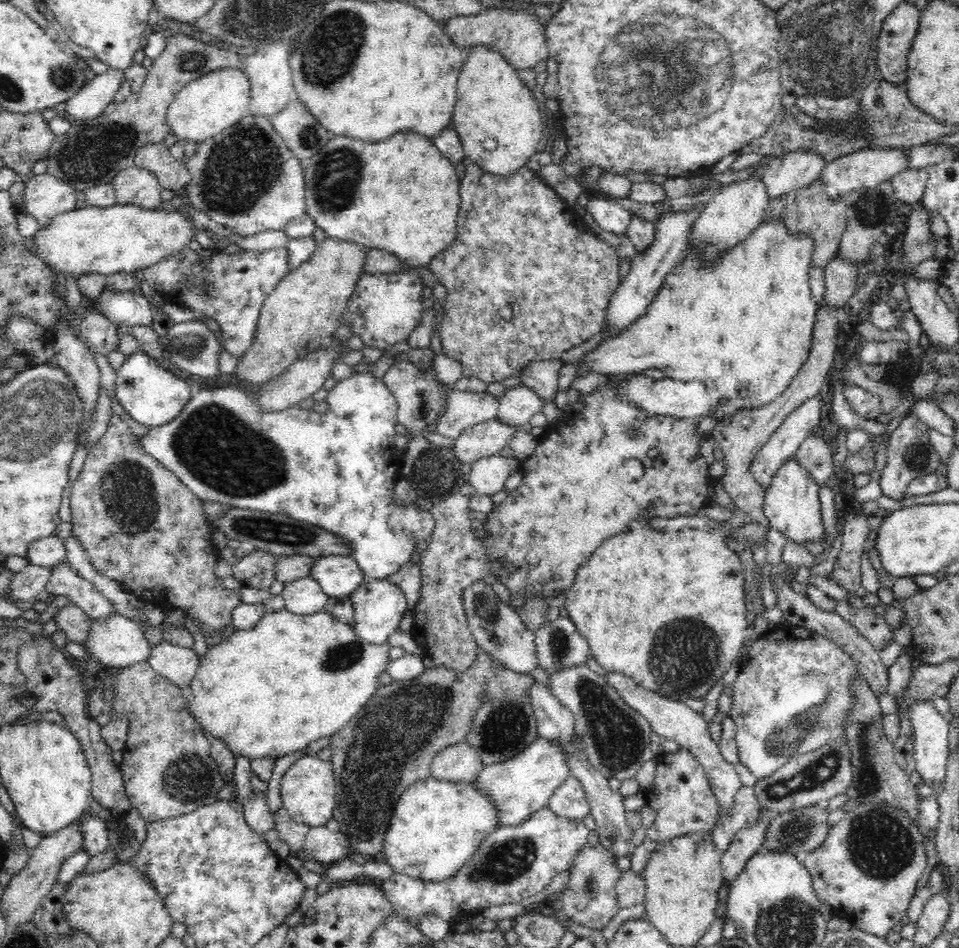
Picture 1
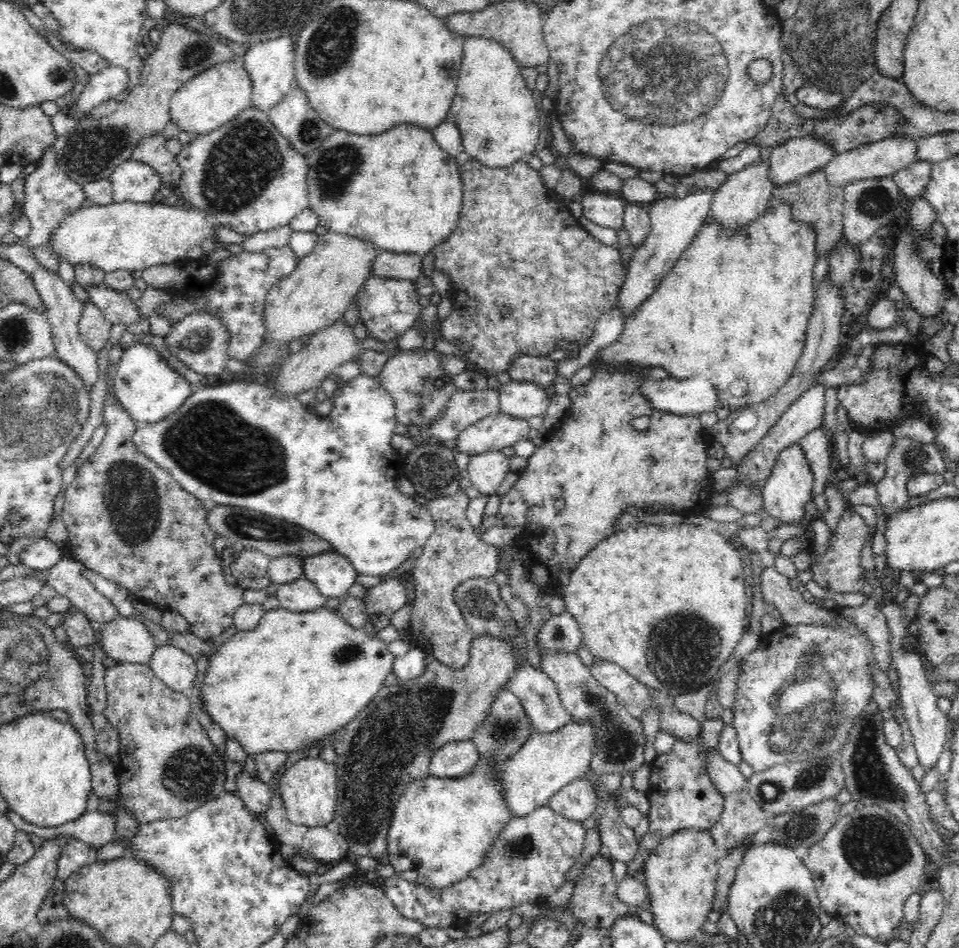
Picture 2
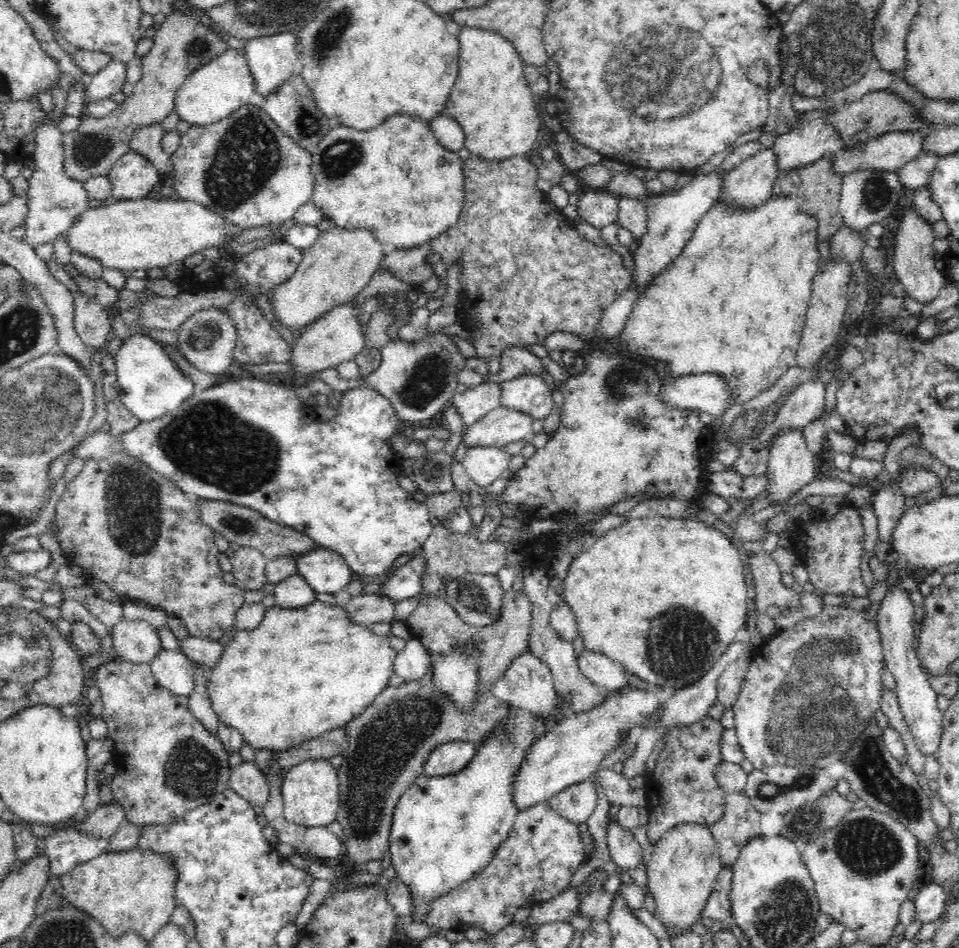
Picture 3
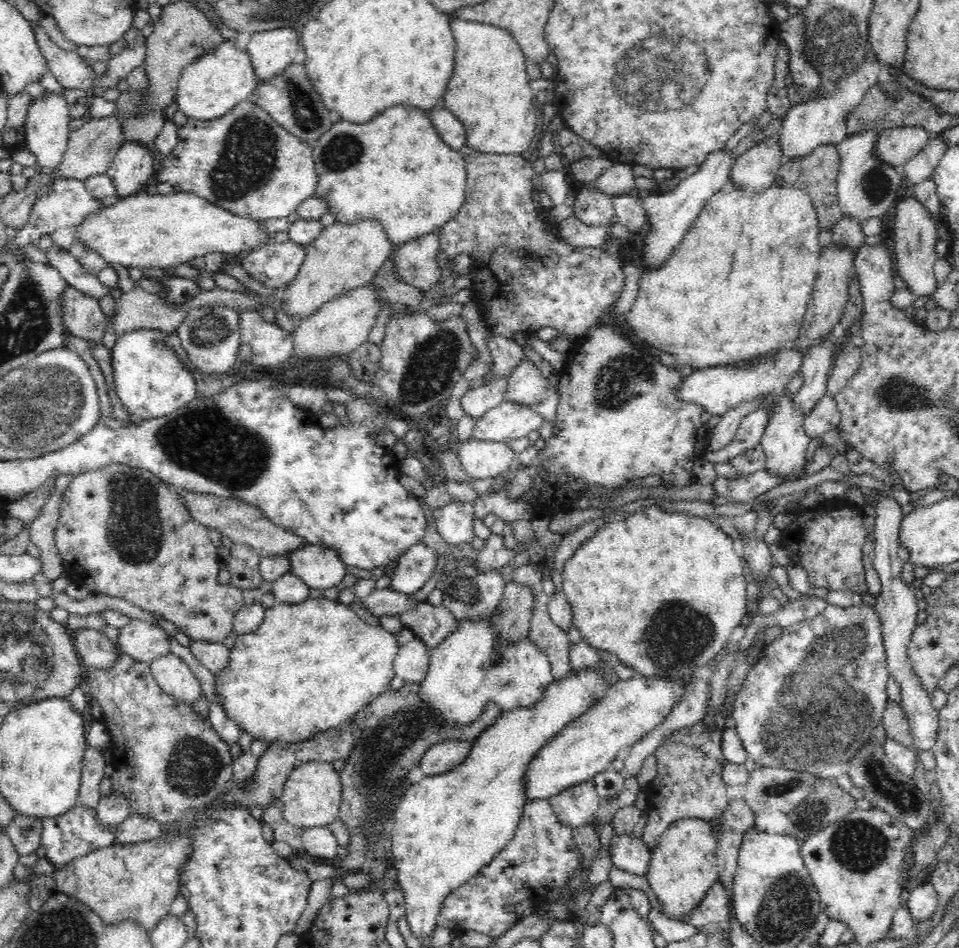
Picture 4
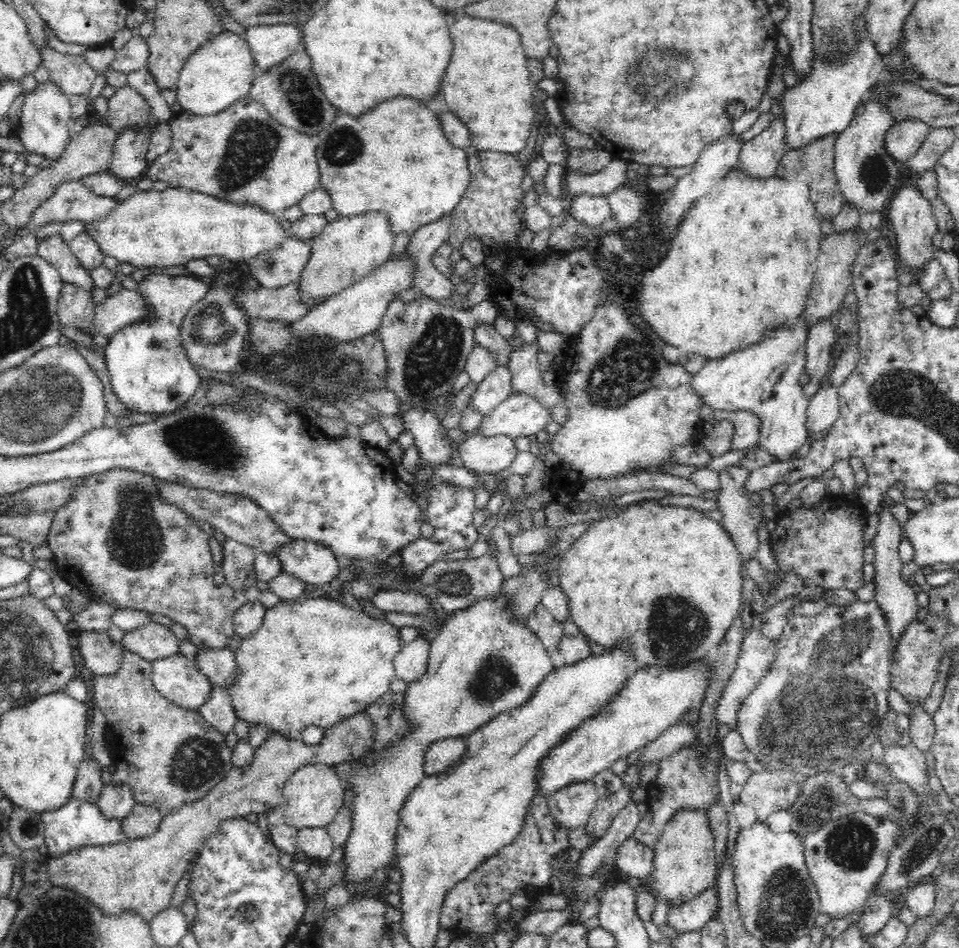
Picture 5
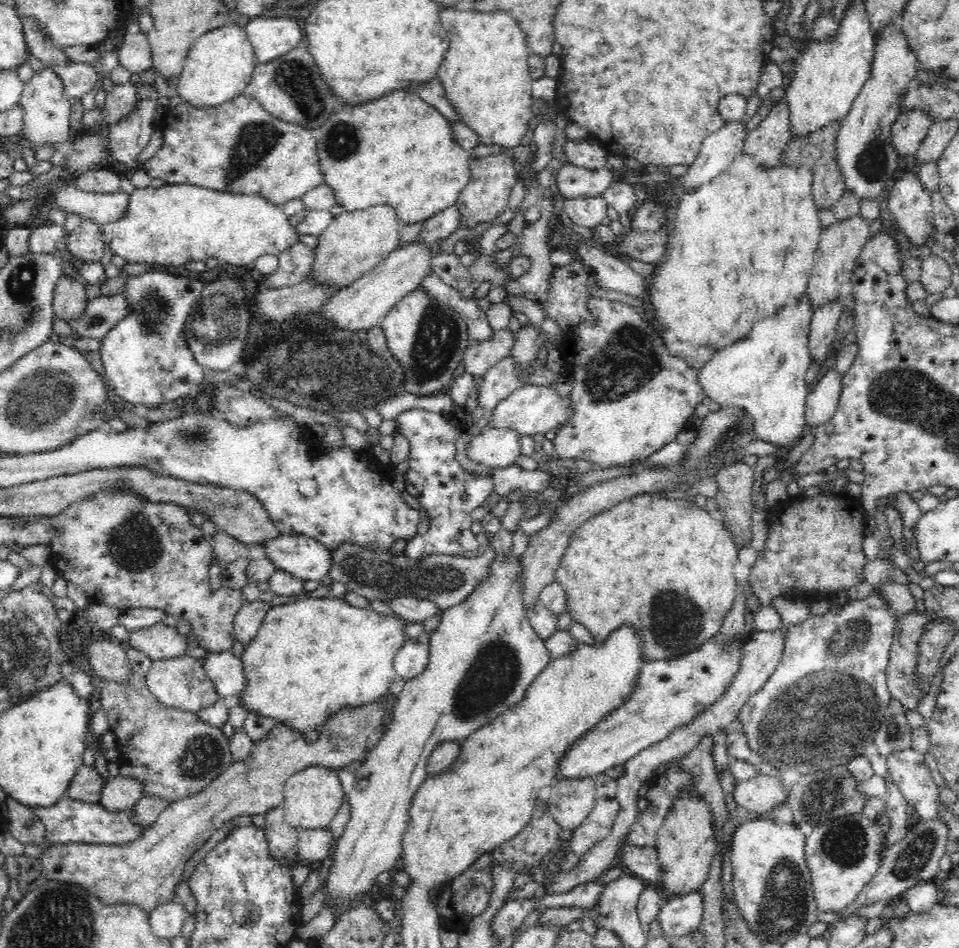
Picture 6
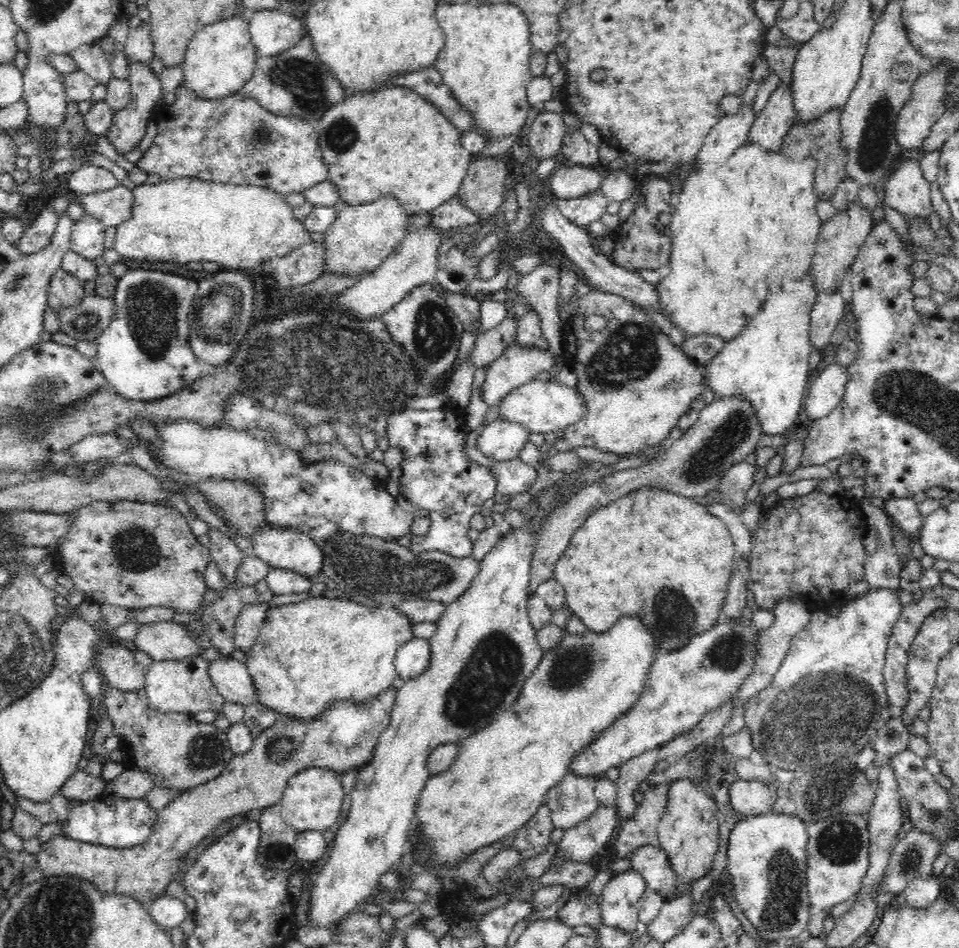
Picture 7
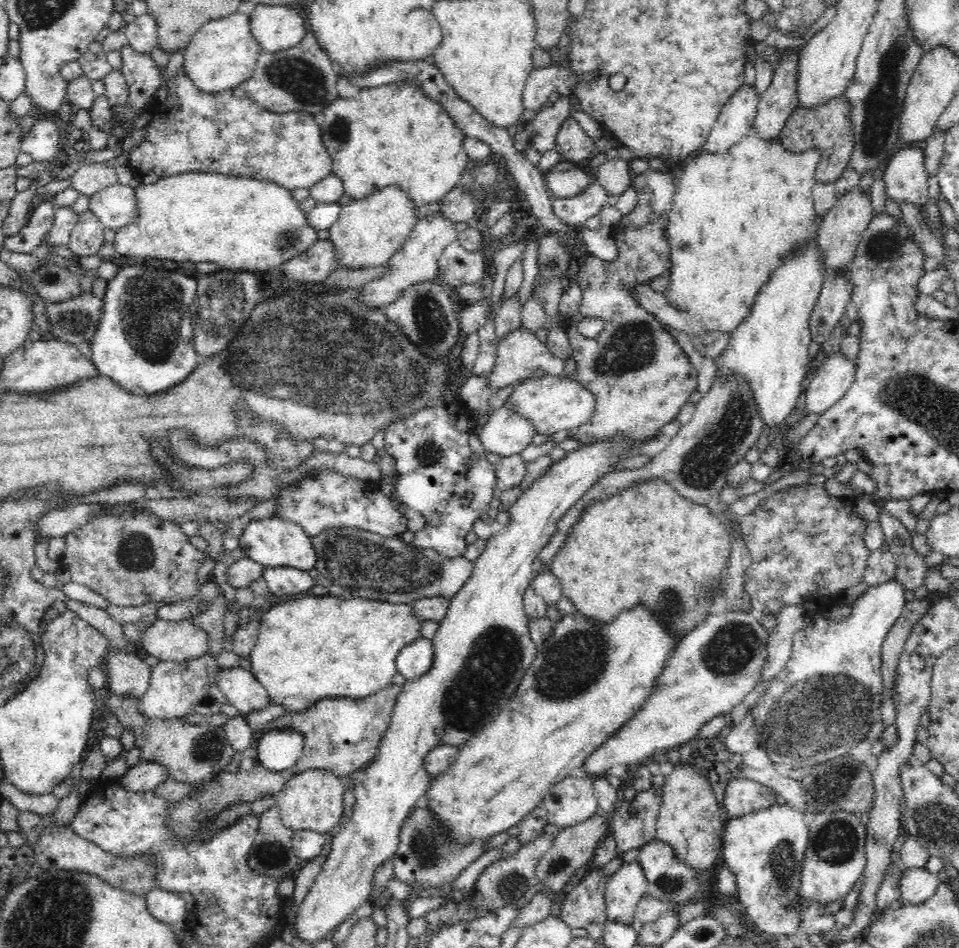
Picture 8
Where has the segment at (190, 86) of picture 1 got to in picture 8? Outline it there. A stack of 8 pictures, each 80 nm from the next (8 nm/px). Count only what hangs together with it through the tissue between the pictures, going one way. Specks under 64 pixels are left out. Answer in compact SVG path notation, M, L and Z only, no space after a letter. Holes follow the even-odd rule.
M249 8L233 13L230 17L215 19L202 24L184 48L183 67L190 80L202 91L220 92L238 87L254 72L261 46L251 34Z

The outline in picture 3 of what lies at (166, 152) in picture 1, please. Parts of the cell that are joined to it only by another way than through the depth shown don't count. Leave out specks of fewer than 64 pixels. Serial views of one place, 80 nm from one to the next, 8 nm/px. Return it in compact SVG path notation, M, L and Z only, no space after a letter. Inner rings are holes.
M161 122L138 126L132 132L129 142L130 148L150 160L151 164L161 172L162 177L174 172L174 165L171 163L170 156L162 150L160 144L164 132L164 126Z

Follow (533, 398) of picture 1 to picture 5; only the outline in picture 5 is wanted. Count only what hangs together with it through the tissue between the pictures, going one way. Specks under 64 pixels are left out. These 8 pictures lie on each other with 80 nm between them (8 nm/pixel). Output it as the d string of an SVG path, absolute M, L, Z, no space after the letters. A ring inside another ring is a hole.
M523 339L520 346L513 347L509 361L512 385L514 385L514 392L533 396L552 409L560 402L560 386L559 384L546 386L540 379L539 352L541 350L538 344Z

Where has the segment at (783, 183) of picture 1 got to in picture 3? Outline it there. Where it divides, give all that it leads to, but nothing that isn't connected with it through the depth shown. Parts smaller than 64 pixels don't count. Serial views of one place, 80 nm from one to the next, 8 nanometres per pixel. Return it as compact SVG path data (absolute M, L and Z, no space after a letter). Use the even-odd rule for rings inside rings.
M818 108L818 110L806 110L798 112L796 122L788 132L778 135L773 146L778 159L779 172L788 172L800 166L806 166L824 155L835 155L838 150L844 148L844 141L839 135L838 129L829 121L829 118L838 108Z

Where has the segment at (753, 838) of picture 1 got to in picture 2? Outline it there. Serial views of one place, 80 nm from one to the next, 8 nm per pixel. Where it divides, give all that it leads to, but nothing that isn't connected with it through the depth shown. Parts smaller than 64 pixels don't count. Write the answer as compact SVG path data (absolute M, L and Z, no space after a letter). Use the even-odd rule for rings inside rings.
M750 840L742 850L734 850L728 856L723 856L719 864L719 872L716 880L715 896L711 911L716 913L726 913L728 910L728 896L733 881L735 880L738 868L741 866L743 855L747 849L753 846L753 840Z

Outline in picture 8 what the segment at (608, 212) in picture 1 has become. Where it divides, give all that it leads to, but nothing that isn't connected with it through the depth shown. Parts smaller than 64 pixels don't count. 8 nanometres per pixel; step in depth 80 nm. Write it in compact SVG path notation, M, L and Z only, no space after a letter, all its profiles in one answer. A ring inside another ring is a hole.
M597 179L592 180L580 194L572 198L551 199L552 211L569 226L578 227L596 216L608 200L608 191L602 188Z

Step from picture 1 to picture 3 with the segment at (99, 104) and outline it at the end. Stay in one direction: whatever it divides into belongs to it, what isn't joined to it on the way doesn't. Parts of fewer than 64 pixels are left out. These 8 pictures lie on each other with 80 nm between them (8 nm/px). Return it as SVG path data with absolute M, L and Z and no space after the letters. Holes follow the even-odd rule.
M116 59L110 61L102 70L91 75L87 81L86 103L108 98L114 93L120 93L126 80L127 64Z

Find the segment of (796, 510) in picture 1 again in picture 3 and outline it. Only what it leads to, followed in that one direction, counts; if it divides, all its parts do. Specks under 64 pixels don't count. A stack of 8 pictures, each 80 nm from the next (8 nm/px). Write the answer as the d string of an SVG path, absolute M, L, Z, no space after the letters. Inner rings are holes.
M785 427L771 439L770 444L768 444L766 475L770 483L767 488L770 493L769 498L775 504L786 502L792 494L796 494L806 484L810 484L815 479L817 471L815 456L808 448L803 431L794 429L794 427Z

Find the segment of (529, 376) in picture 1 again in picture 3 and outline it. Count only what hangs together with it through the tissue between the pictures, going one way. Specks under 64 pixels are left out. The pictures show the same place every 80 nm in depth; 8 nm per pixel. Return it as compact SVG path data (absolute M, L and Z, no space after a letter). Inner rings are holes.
M508 346L500 356L498 373L488 373L483 376L483 383L504 383L525 373L540 375L545 370L539 358L528 352L527 348Z

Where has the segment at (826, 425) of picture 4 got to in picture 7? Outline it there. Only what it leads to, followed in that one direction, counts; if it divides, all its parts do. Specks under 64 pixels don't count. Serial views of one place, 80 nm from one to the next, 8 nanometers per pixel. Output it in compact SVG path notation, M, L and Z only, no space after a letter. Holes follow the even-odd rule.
M832 362L820 371L802 401L812 422L829 416L833 408L840 404L849 380L848 367L844 367L838 362Z

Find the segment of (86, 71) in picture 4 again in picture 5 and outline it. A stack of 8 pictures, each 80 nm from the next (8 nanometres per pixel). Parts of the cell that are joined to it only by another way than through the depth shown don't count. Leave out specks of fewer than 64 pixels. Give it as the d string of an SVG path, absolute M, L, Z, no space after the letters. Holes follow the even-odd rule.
M48 47L41 57L51 80L67 97L72 94L87 94L92 88L97 72L86 62L84 56L63 55Z

